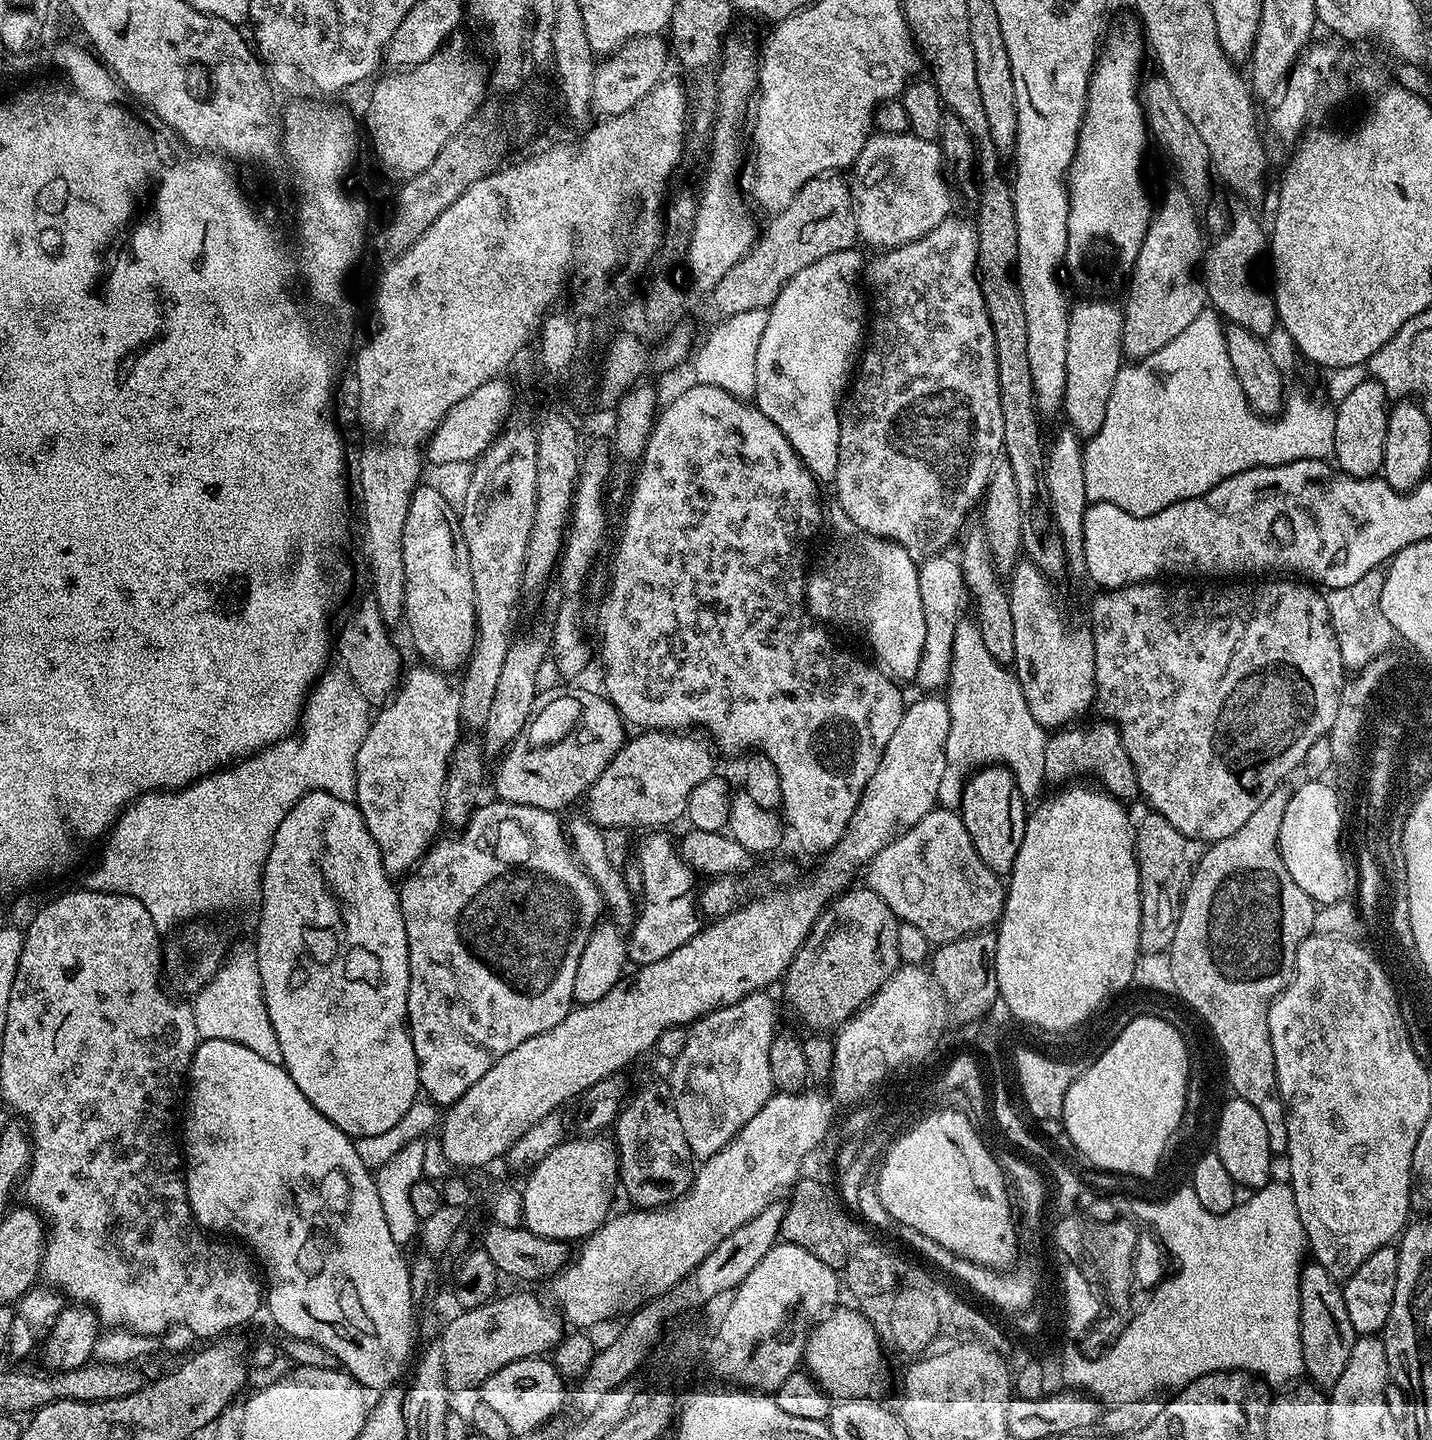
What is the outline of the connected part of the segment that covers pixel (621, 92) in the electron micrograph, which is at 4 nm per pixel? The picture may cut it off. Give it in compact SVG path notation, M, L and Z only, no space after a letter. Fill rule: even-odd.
M660 34L634 37L597 63L592 82L592 107L597 113L601 112L601 117L611 118L630 111L660 83L668 56L670 60L670 48L663 38Z

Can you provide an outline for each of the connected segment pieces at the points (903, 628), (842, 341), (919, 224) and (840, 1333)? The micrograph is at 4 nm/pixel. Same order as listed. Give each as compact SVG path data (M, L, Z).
M898 546L896 556L864 556L864 560L848 564L848 568L836 568L836 572L828 572L828 576L821 576L818 570L813 571L806 580L806 608L817 621L827 622L829 625L841 624L844 628L861 632L865 642L872 647L871 659L887 676L897 682L912 682L916 679L916 670L926 637L918 578L917 561L906 549Z
M855 247L838 250L834 254L826 254L826 258L818 258L818 262L806 266L806 270L798 270L798 274L794 274L794 278L790 278L786 282L784 288L778 294L778 298L772 303L772 307L767 309L768 321L766 322L765 330L762 331L761 341L758 342L757 348L755 407L759 408L762 414L766 414L766 418L770 418L770 422L774 422L774 426L778 426L778 430L782 430L782 434L786 434L790 446L794 446L797 449L802 446L800 460L810 469L817 481L820 482L824 482L824 480L831 481L835 477L837 470L840 469L840 458L842 454L837 440L840 431L842 397L845 395L846 389L853 379L854 369L857 367L858 357L862 352L862 341L866 336L866 300L862 295L861 285L858 283L861 279L862 269L866 260L865 257L860 257L856 251L857 249Z
M881 132L869 135L856 163L850 169L852 206L856 209L856 230L861 241L865 240L870 247L876 248L872 250L900 248L904 244L913 244L949 216L953 211L953 193L950 191L948 180L945 179L943 167L928 168L928 160L936 162L940 159L939 147L930 146L929 141L908 132L902 134Z
M839 1308L829 1311L809 1332L803 1367L820 1383L821 1390L836 1400L879 1397L880 1375L884 1372L882 1341L863 1312Z

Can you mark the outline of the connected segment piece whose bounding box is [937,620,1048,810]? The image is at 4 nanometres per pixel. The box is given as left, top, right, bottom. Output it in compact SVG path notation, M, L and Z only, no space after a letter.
M961 621L954 632L946 699L950 710L950 731L944 747L946 766L938 782L937 803L944 808L957 809L968 776L980 767L989 766L1009 768L1025 801L1035 801L1046 784L1047 731L1035 722L1015 673L995 662L987 653L981 631L974 622Z

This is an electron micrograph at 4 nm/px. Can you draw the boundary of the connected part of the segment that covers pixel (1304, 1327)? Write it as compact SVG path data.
M1315 1262L1305 1263L1300 1270L1300 1337L1307 1379L1321 1390L1332 1389L1342 1378L1358 1337L1354 1326L1350 1326L1350 1314L1346 1314L1341 1281L1326 1274L1323 1266Z

